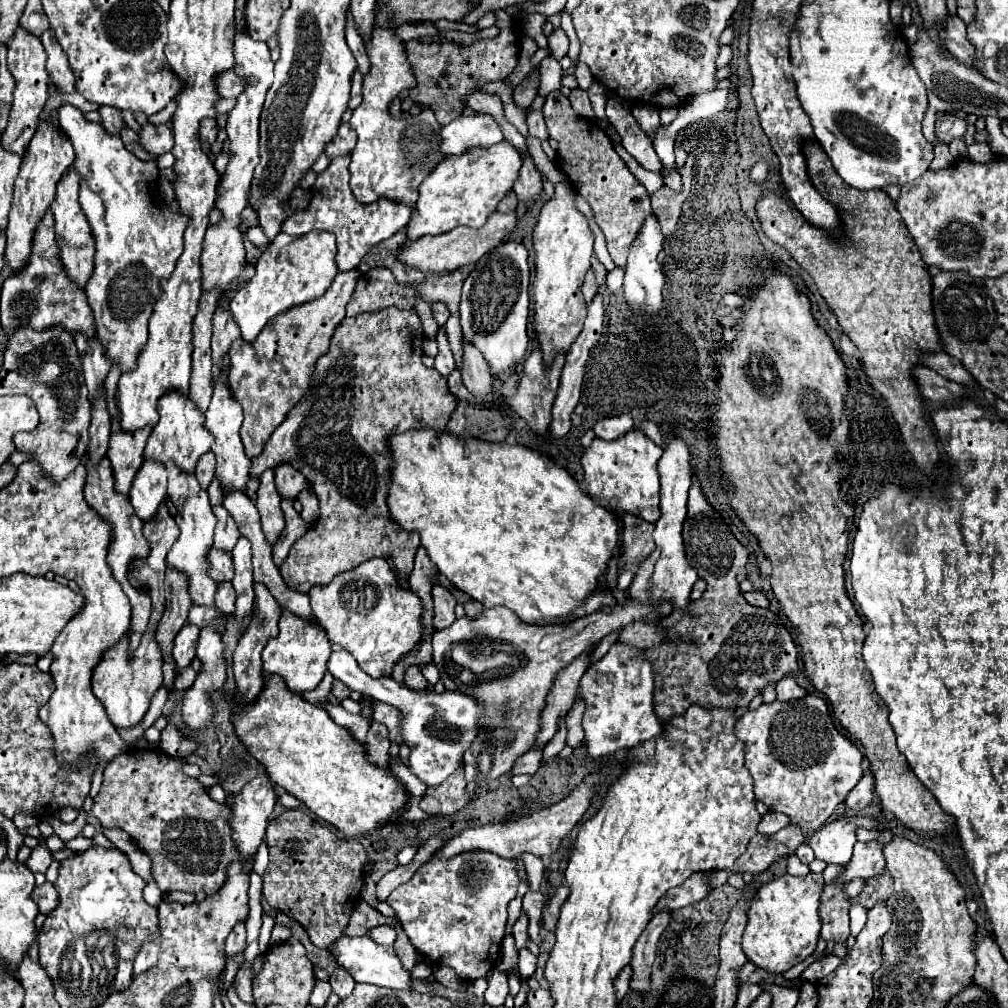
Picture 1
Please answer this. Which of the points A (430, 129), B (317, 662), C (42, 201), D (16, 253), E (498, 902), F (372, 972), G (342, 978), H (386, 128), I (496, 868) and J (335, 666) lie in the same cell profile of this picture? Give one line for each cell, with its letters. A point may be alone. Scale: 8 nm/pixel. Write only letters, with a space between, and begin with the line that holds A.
A H
B
C D
E I
F
G
J

